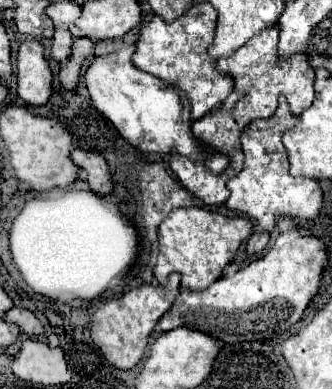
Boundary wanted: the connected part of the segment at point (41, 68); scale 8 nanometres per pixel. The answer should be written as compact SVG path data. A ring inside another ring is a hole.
M37 40L19 44L17 94L29 106L43 106L51 96L51 68L43 56L43 44Z

